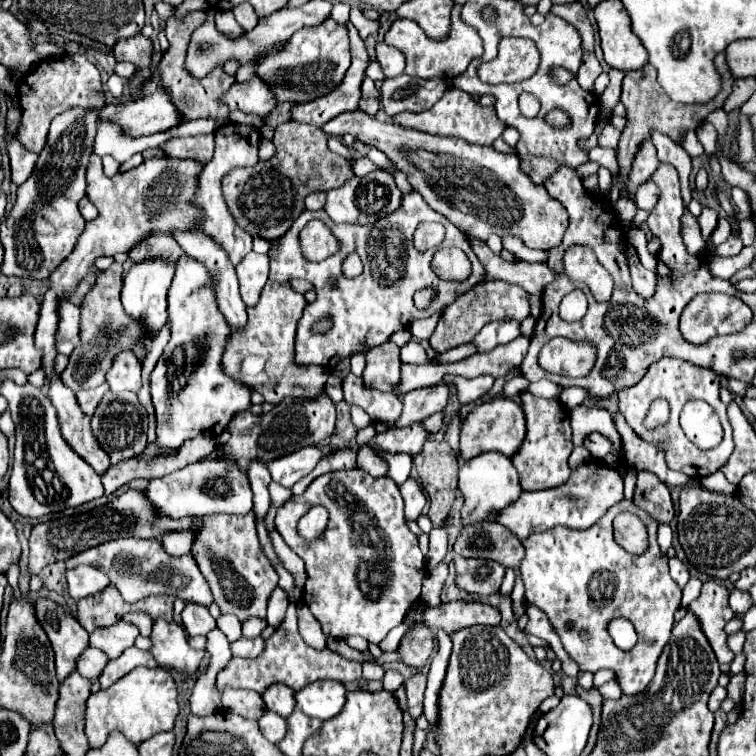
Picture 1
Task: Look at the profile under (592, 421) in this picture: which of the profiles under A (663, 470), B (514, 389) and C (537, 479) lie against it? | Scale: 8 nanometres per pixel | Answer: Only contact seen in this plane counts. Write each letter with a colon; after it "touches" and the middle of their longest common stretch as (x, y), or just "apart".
A: touches (619, 437)
B: apart
C: touches (571, 428)

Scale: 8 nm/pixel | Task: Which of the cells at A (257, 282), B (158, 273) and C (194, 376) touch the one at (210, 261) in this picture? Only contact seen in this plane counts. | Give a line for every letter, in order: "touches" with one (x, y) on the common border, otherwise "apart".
A: touches (238, 287)
B: apart
C: touches (211, 286)

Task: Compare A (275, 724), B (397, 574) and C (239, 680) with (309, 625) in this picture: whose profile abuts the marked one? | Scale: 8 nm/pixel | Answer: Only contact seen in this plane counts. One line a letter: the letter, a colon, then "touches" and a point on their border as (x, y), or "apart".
A: apart
B: touches (316, 619)
C: touches (302, 637)

